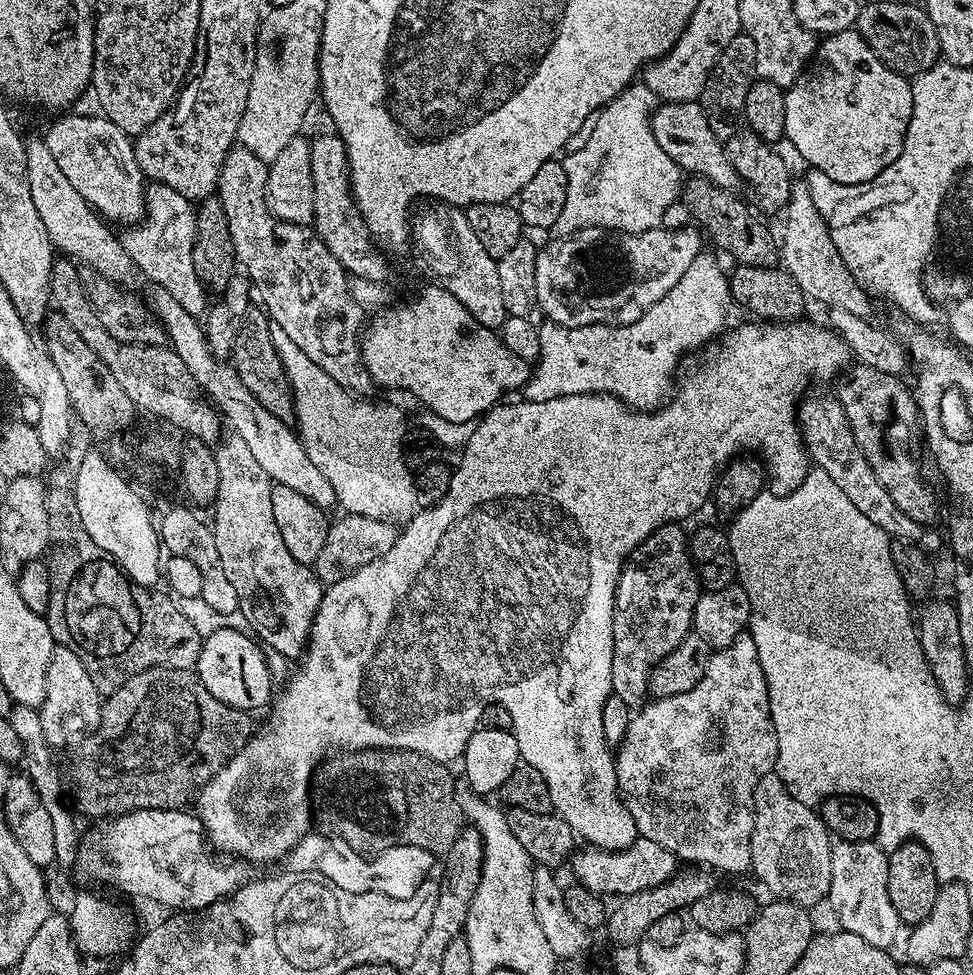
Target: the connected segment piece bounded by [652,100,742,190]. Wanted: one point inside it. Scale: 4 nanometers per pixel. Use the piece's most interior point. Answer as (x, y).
(681, 130)

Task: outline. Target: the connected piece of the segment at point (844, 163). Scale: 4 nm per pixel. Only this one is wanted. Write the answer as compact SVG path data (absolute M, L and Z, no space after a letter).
M855 30L836 32L832 36L823 37L819 41L814 63L805 71L791 88L784 94L784 135L787 143L792 143L792 148L808 164L813 164L818 171L834 184L866 184L873 180L886 166L890 166L904 149L904 142L908 138L908 123L912 113L912 86L909 77L895 72L893 68L887 68L877 56L866 46L866 42Z

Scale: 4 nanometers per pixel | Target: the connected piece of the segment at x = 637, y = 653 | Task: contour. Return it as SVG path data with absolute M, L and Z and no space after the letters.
M679 523L663 524L628 555L616 583L612 695L636 710L648 696L652 668L692 631L692 614L702 595L700 577L688 552L688 536Z

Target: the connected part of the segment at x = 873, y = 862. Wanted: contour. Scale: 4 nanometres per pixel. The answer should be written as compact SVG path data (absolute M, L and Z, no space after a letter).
M842 840L833 843L830 858L830 890L826 897L832 903L832 912L841 929L850 934L858 934L862 942L870 942L870 946L878 946L885 950L891 949L896 939L901 939L902 925L898 910L894 910L894 902L890 902L890 886L888 885L888 852L881 848L875 840L850 842Z

